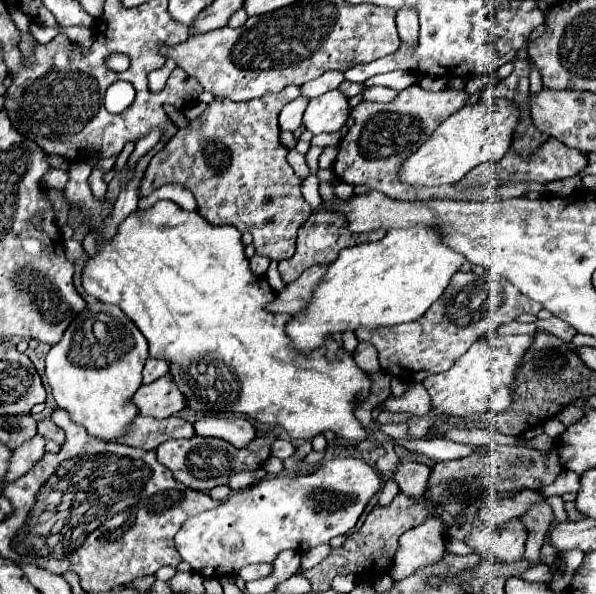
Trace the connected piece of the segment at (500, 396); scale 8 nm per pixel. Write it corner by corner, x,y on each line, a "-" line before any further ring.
488,333
486,337
480,337
472,345
472,349
466,351
458,359
458,363
454,363
452,369
424,379
424,387
432,397
432,407
442,415
458,415
458,417
504,413
514,401
512,385
516,379
516,371
518,365
522,363
522,357
530,349
532,341
534,341
532,335
498,337
494,333

